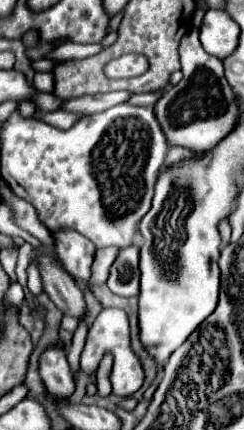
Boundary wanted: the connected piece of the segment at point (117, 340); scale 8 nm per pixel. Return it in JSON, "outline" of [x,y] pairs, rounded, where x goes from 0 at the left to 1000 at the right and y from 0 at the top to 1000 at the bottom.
{"outline":[[[422,716],[406,726],[406,735],[389,740],[389,749],[373,753],[357,786],[348,786],[340,819],[332,819],[332,865],[389,879],[406,847],[414,847],[430,823],[463,828],[463,856],[455,856],[455,870],[447,870],[463,916],[471,921],[537,921],[545,912],[561,912],[594,888],[594,860],[586,860],[570,828],[537,809],[537,767],[529,767],[520,730],[488,716]]]}

